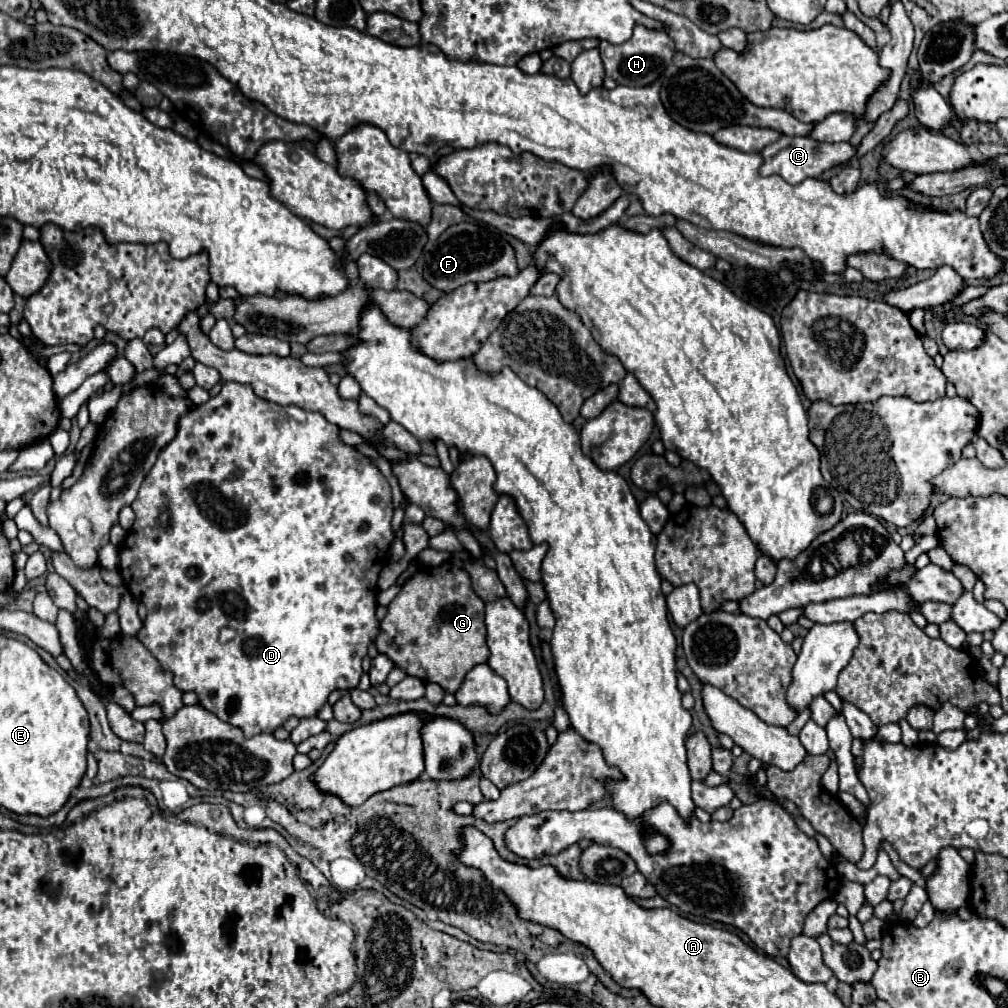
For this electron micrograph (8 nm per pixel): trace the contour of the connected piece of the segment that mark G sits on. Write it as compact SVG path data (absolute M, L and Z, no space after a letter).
M443 562L437 568L417 570L399 594L387 606L387 616L381 620L377 634L377 650L387 654L395 666L403 668L409 676L421 678L425 682L437 682L445 692L455 692L463 682L465 674L489 658L489 646L485 640L485 602L475 594L471 586L471 576L467 570L453 562Z

